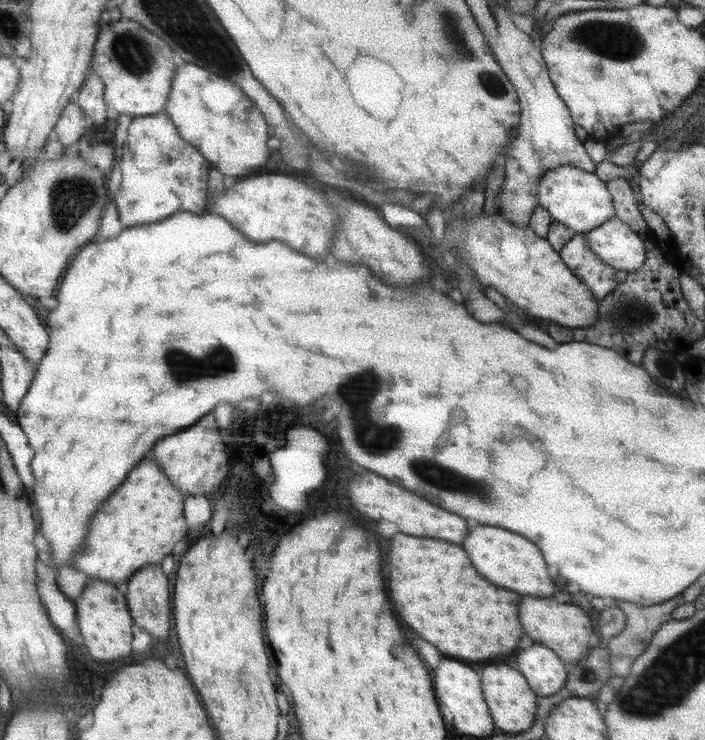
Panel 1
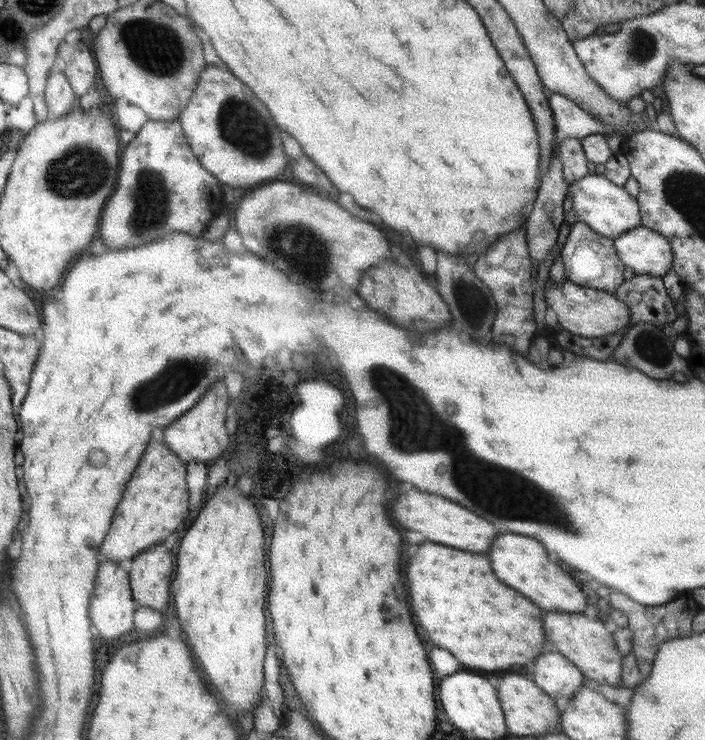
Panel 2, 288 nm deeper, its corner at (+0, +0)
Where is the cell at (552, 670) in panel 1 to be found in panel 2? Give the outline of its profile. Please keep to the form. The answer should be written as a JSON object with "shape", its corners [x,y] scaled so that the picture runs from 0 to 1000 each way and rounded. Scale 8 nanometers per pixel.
{"shape":[[[799,881],[770,884],[770,889],[759,895],[759,922],[787,946],[796,941],[813,946],[827,930],[827,916],[827,905]]]}

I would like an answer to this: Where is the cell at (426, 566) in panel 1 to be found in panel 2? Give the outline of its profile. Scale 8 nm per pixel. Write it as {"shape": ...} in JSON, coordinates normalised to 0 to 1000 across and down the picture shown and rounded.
{"shape":[[[603,732],[586,751],[577,776],[583,781],[583,816],[589,819],[594,843],[609,854],[609,862],[623,876],[640,878],[660,900],[702,908],[728,900],[748,900],[767,886],[770,870],[776,865],[770,824],[725,792],[713,789],[702,778],[696,754],[691,749],[665,749],[660,743],[645,743],[620,732]]]}

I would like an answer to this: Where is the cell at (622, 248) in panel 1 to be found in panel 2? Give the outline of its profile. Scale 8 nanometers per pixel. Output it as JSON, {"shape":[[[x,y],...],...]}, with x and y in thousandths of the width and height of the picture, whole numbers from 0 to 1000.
{"shape":[[[904,305],[870,324],[881,354],[901,368],[901,373],[940,376],[955,362],[952,327],[929,311]]]}

